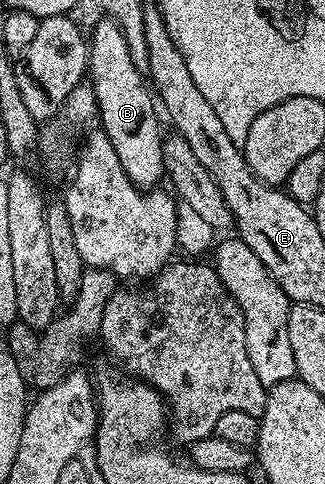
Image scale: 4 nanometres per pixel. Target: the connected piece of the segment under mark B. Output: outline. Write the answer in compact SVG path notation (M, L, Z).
M101 19L94 27L93 34L88 34L87 44L87 73L97 99L100 128L107 139L111 139L111 147L115 147L115 155L119 155L119 163L123 163L123 171L127 171L127 179L131 179L133 185L142 191L160 186L165 177L165 168L161 147L163 132L157 122L159 109L142 70L137 69L131 60L131 50L127 48L127 39L123 39L123 31L119 31L114 21Z

